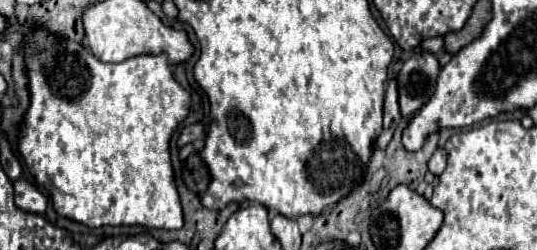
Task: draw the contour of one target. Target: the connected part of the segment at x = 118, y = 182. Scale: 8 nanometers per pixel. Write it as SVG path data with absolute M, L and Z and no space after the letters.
M33 22L29 26L29 30L23 32L21 56L25 60L29 108L25 112L25 118L21 122L21 132L19 132L19 138L17 138L19 154L27 162L27 168L31 170L35 180L51 194L55 212L59 216L65 216L65 218L71 218L75 222L87 224L91 228L99 228L99 226L107 226L107 224L113 224L113 226L119 226L119 224L125 224L125 226L141 224L141 226L147 226L147 228L165 228L165 230L181 228L183 226L183 214L181 214L181 202L179 202L177 188L173 186L173 168L171 168L171 158L169 158L169 140L171 140L171 134L177 128L177 124L187 116L191 98L175 82L175 78L171 74L171 68L167 64L167 56L165 54L139 54L139 56L127 58L127 60L123 60L119 64L101 62L81 42L67 42L67 38L51 38L51 34L47 34L47 28L43 24L39 24L39 22Z

